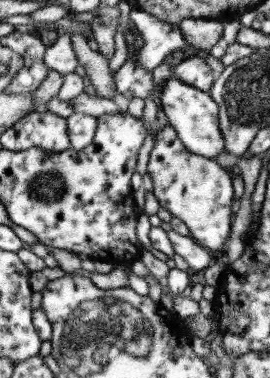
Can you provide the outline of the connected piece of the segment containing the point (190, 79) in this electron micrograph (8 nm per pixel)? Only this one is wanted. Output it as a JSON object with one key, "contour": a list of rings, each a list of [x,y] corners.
{"contour":[[[197,56],[179,62],[174,66],[172,73],[174,79],[205,93],[208,93],[215,78],[209,65]]]}

